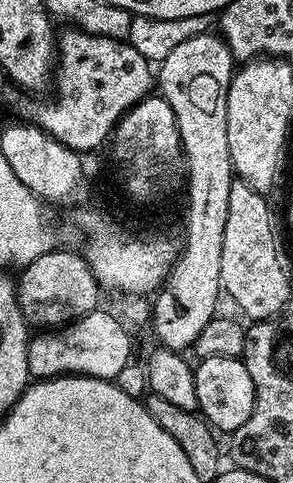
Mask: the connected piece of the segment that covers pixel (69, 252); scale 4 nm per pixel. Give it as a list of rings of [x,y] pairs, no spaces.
[[[72,248],[51,250],[19,271],[16,284],[22,316],[32,328],[59,328],[77,322],[101,305],[102,288],[83,253]]]

